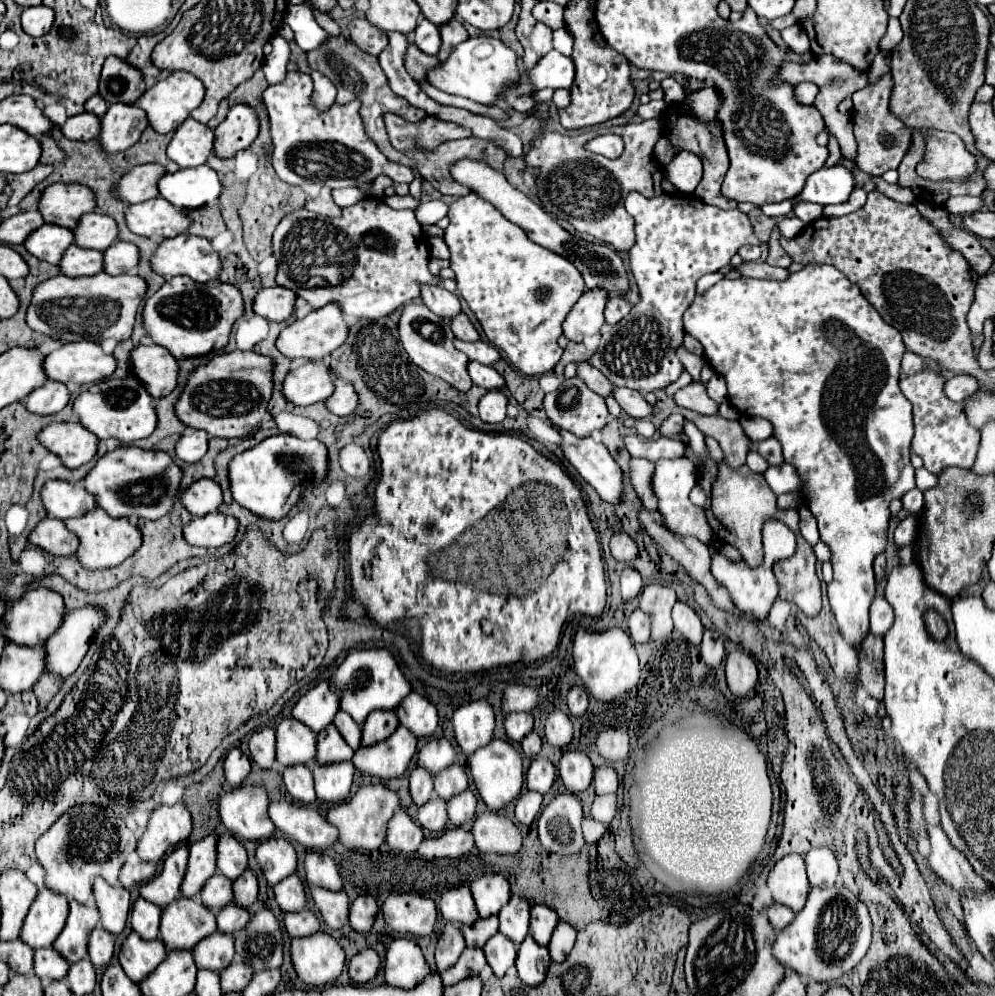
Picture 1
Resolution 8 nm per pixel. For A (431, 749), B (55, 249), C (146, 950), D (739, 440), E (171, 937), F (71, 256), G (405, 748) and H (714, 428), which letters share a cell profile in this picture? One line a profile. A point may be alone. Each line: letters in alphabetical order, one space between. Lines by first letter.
A
B
C
D H
E
F
G

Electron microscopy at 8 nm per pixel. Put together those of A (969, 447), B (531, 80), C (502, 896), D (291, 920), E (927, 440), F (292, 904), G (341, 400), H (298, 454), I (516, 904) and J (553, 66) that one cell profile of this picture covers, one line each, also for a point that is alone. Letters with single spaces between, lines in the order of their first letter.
A E
B J
C
D
F
G
H
I

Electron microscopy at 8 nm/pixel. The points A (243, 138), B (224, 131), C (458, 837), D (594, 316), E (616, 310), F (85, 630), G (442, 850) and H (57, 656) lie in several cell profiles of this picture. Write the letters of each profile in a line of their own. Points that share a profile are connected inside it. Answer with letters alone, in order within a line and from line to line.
A B
C G
D
E
F H

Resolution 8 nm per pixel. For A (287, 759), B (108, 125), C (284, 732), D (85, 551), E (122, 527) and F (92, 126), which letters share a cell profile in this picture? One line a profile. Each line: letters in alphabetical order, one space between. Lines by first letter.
A C
B
D E
F

